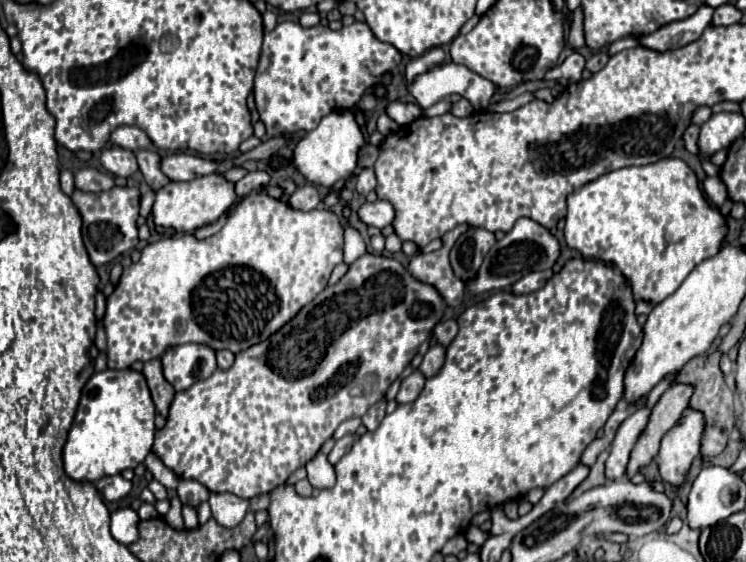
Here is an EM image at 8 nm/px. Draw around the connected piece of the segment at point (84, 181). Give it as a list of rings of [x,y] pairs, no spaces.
[[[83,168],[75,174],[75,188],[83,192],[103,192],[113,186],[113,176],[107,172],[99,172],[95,168]]]

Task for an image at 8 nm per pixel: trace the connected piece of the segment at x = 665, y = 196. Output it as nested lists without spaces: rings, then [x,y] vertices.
[[[663,158],[649,166],[629,166],[607,172],[575,190],[567,198],[567,206],[567,246],[581,252],[583,258],[615,264],[627,278],[633,298],[651,304],[659,304],[673,294],[699,262],[715,256],[723,248],[727,236],[725,216],[717,206],[707,202],[695,172],[679,158]]]

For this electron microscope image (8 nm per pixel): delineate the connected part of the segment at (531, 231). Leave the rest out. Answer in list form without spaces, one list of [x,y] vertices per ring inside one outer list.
[[[519,218],[515,222],[513,230],[507,232],[501,240],[497,240],[497,244],[489,250],[489,254],[485,256],[485,260],[479,268],[479,276],[471,284],[467,284],[467,290],[471,294],[479,294],[479,292],[489,292],[489,290],[511,288],[517,280],[521,280],[523,276],[527,276],[531,272],[541,272],[541,270],[553,268],[559,254],[561,254],[559,240],[545,226],[537,224],[531,218]]]

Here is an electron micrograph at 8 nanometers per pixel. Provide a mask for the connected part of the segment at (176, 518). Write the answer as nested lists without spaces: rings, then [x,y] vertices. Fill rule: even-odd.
[[[173,500],[173,506],[171,506],[171,510],[165,514],[165,520],[167,520],[169,526],[175,529],[182,529],[184,527],[184,520],[181,516],[181,510],[179,510],[179,502]]]

